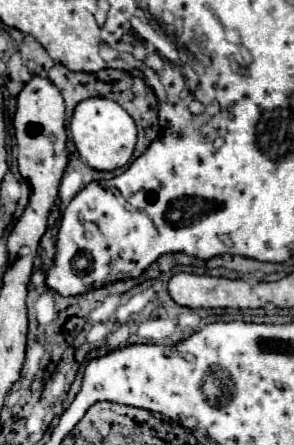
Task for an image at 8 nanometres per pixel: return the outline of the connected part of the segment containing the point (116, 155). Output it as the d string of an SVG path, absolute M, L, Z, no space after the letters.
M91 97L81 101L73 111L69 131L79 155L87 161L89 167L97 171L113 171L127 165L137 141L137 127L131 115L119 103L105 97Z

